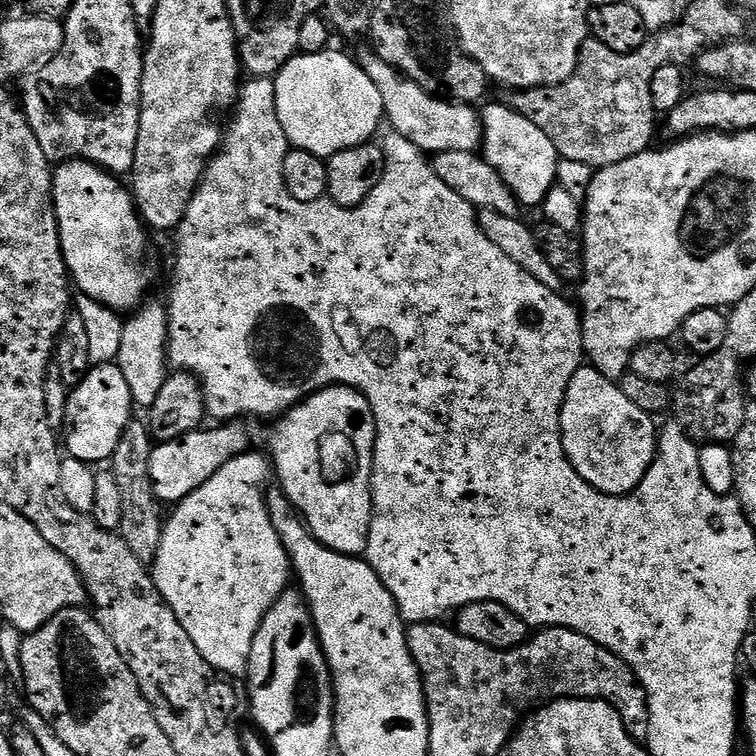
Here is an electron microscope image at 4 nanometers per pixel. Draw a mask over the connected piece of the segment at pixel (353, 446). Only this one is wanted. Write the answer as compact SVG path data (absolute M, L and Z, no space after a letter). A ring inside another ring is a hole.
M323 388L288 409L273 424L266 452L285 498L318 542L338 554L363 557L368 551L372 463L378 446L372 403L356 388Z

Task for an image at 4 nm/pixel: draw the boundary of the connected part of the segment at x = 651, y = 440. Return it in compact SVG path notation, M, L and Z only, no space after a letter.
M583 365L571 378L560 415L567 460L588 485L608 496L627 496L648 473L658 451L653 415L634 405L619 385L596 368Z

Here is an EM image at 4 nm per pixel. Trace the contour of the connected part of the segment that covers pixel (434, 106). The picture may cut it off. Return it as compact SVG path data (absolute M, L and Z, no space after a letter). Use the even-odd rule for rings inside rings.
M368 50L361 56L358 56L360 68L378 86L382 94L384 103L384 115L387 123L392 123L391 127L398 134L410 138L414 146L418 146L426 154L435 154L445 152L446 150L466 150L467 152L476 152L482 144L482 125L480 122L480 112L473 105L458 104L450 100L441 100L438 96L432 96L425 88L419 88L413 80L408 79L396 68L391 68L387 62L376 55L375 51Z

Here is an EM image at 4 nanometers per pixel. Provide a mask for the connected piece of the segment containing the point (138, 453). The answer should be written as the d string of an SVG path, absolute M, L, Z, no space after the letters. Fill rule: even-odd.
M136 422L124 433L124 439L116 447L116 453L112 455L110 461L110 471L116 475L124 502L118 535L126 542L126 546L130 546L130 550L134 550L136 557L145 566L151 565L159 554L166 523L165 513L160 513L162 505L154 494L154 486L150 478L150 458L153 447L154 440L150 435L149 425Z

